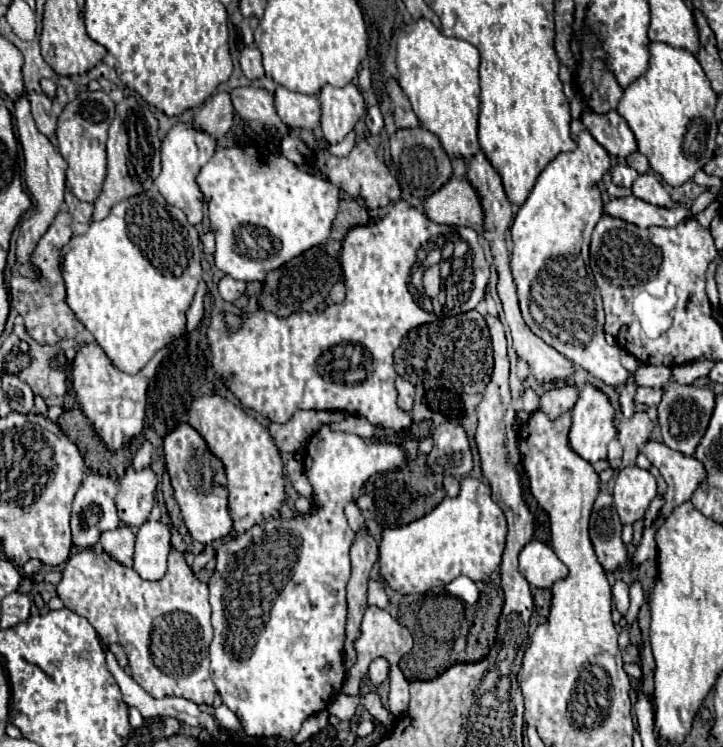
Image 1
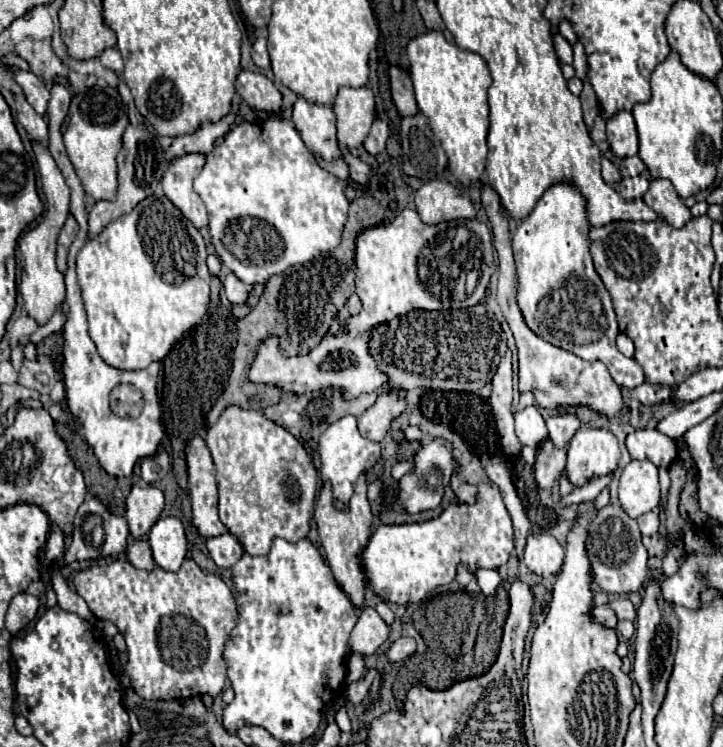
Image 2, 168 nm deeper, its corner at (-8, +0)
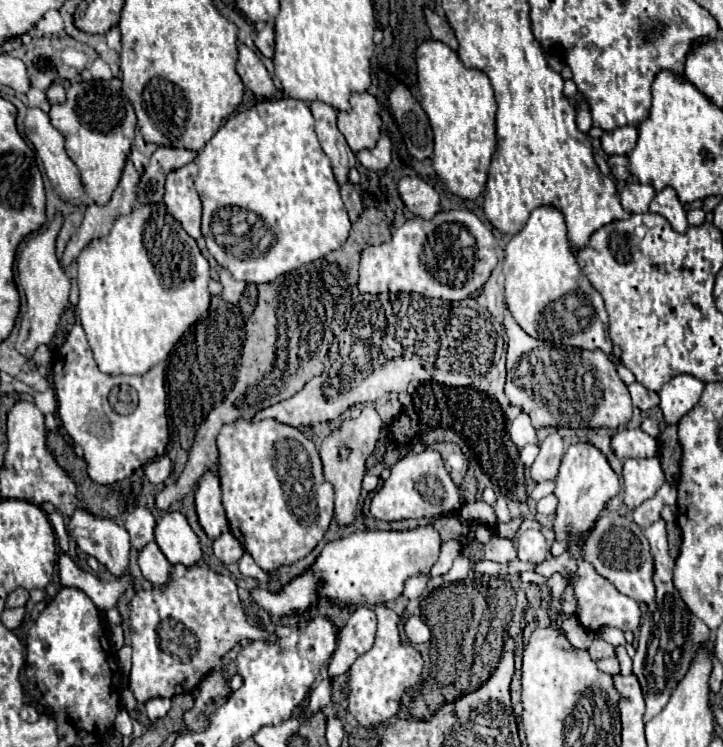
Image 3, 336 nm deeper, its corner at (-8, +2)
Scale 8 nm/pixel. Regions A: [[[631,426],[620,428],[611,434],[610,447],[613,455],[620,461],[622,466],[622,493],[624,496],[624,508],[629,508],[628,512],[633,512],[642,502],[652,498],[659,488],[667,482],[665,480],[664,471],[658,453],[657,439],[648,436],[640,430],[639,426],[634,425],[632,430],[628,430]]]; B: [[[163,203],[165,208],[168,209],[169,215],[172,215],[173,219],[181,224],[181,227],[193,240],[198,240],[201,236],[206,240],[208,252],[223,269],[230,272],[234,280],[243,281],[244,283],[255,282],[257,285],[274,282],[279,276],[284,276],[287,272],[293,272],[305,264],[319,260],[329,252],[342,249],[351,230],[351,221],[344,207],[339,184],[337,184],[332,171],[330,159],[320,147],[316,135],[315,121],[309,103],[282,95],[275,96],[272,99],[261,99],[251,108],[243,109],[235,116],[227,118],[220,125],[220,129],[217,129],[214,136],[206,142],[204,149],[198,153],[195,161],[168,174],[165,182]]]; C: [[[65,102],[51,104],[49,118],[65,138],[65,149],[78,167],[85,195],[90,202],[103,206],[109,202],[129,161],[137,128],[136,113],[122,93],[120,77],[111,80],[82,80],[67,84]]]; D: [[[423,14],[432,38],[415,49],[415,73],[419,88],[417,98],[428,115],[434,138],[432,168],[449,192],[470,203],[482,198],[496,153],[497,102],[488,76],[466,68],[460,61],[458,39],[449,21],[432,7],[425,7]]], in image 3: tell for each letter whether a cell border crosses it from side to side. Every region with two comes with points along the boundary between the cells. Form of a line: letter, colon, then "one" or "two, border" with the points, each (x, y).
A: two, border (656, 456), (651, 455), (622, 460)
B: two, border (195, 161), (194, 163), (198, 170), (194, 179), (194, 188), (201, 204), (201, 235)
C: one
D: two, border (432, 39), (442, 41), (456, 52)

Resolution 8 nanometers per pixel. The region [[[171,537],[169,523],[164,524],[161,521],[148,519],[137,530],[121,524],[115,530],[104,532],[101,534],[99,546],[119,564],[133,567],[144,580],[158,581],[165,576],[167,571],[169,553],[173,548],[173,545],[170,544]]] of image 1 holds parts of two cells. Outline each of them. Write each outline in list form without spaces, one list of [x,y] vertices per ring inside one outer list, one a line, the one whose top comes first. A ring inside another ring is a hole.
[[[146,520],[135,530],[133,569],[147,581],[158,581],[165,576],[167,561],[173,545],[169,523]]]
[[[121,524],[115,530],[101,534],[99,546],[111,558],[123,566],[133,567],[133,554],[135,552],[135,530]]]

